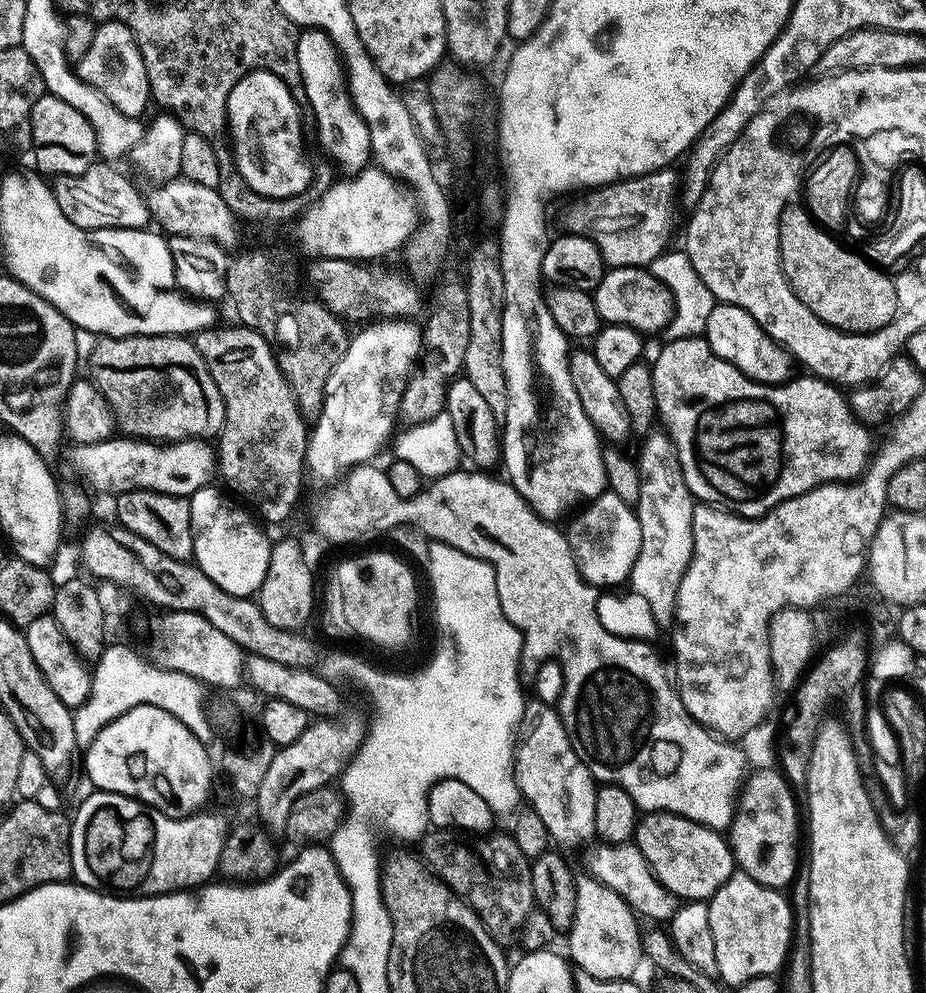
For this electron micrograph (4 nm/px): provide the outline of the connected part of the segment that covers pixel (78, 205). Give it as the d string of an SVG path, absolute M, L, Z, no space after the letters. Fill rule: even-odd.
M108 162L91 164L82 174L57 176L50 184L62 214L79 228L148 228L150 204L139 190Z

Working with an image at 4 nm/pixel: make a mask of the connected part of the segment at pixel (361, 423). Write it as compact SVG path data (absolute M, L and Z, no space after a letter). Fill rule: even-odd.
M384 318L379 322L372 322L369 328L353 335L348 341L346 354L334 366L330 378L326 382L326 394L322 414L311 425L308 437L307 467L312 468L320 476L339 477L357 464L375 461L380 447L388 440L392 427L397 427L397 409L400 399L407 388L408 381L417 367L422 353L421 325L412 324L408 318Z

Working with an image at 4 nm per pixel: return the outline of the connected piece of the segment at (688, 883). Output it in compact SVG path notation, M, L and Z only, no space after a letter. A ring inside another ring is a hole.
M650 812L641 815L636 821L634 844L645 856L658 882L684 902L711 900L713 894L732 877L734 871L732 850L728 847L727 839L717 829L707 828L704 824L694 822L690 818L682 818L673 812Z

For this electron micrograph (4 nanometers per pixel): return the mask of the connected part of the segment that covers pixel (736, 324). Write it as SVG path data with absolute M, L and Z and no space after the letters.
M718 302L706 322L703 337L707 340L710 350L718 354L718 358L730 362L730 366L742 370L742 374L746 374L751 380L757 380L759 384L775 386L787 384L793 379L794 357L777 340L770 338L770 334L766 334L766 330L762 330L758 322L754 322L751 314L742 310L742 306Z

